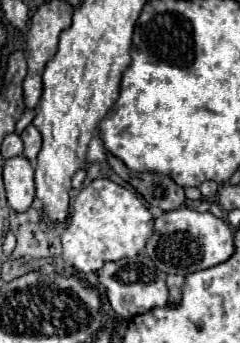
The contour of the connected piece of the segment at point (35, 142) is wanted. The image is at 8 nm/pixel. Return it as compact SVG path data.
M29 125L29 127L21 133L21 139L23 139L23 145L25 145L23 155L31 161L31 165L35 165L37 153L39 153L39 149L41 149L41 133L39 133L33 125Z

